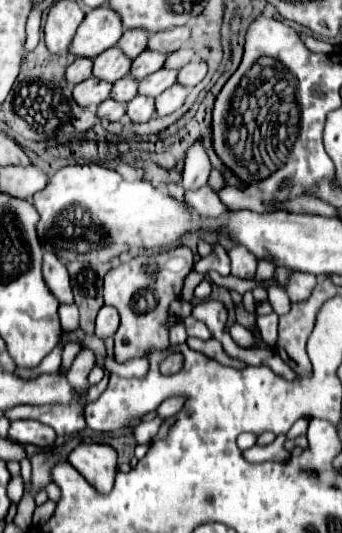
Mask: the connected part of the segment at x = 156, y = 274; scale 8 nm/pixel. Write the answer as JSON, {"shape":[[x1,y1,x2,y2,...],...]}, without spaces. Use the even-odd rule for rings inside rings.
{"shape":[[178,247,178,249,170,249,166,253,160,255,138,255,134,259,130,259,128,263,110,269,104,277,104,303,112,305,118,309,120,313,120,329,116,331,116,345,120,345,120,359,116,359,116,363,126,363,130,359,136,357,144,357,148,347,158,347,158,349,166,349,168,347,168,319,170,315,170,303,174,299,180,299,182,295,182,285,186,275,192,271,194,267,194,255,188,247]]}

